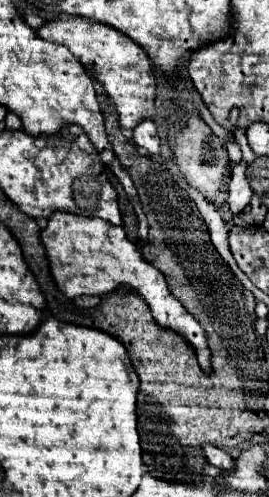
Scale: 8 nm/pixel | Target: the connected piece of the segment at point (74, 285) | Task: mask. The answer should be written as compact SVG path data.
M54 211L48 219L46 229L40 233L42 245L46 249L46 259L50 265L50 275L56 283L56 287L66 297L82 297L82 295L104 295L118 287L130 287L134 291L140 291L140 295L146 299L146 303L152 309L154 319L166 327L174 329L180 335L186 337L186 341L196 349L198 363L208 373L210 371L210 349L206 345L204 329L198 325L198 321L182 307L182 303L172 297L172 293L166 287L164 275L144 261L144 257L138 253L136 245L126 237L124 227L116 227L100 217L86 217L76 215L68 211Z

